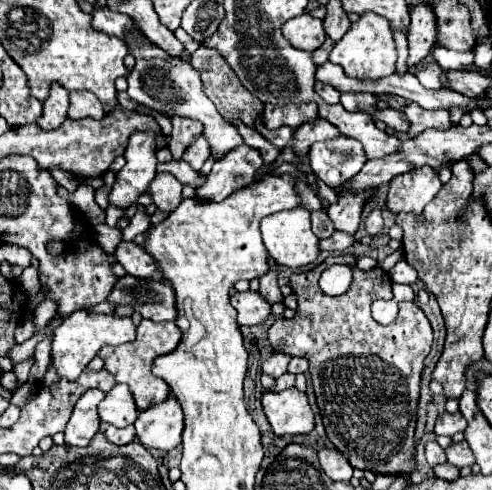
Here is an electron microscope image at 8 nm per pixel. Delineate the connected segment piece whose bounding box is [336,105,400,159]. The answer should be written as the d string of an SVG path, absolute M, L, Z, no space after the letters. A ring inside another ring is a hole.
M340 105L340 117L338 117L338 125L340 131L348 131L354 135L346 135L352 139L358 139L364 145L366 157L368 159L380 159L386 157L394 151L398 151L400 147L400 139L394 135L388 135L384 131L380 131L374 121L370 119L368 113L348 113L344 111L344 107Z

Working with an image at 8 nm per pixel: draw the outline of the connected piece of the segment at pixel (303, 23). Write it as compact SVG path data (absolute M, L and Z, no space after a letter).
M304 13L300 17L294 17L290 19L284 27L282 27L282 33L286 35L286 39L296 47L296 49L302 49L302 51L316 51L324 39L326 39L326 33L322 29L322 21Z

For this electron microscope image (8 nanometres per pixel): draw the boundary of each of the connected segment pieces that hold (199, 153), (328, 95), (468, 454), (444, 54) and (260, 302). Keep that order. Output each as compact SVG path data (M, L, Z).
M200 135L198 139L194 139L194 143L190 143L190 147L186 149L184 161L192 165L194 171L200 171L200 167L204 165L204 161L210 157L210 145L206 143L206 137Z
M316 83L316 93L326 101L326 103L338 103L340 101L340 91L326 83Z
M460 441L460 443L452 443L450 447L446 447L446 461L450 465L456 465L456 467L466 467L466 465L474 465L474 453L470 451L468 443L466 441Z
M438 47L434 51L434 59L436 63L448 71L448 69L462 69L466 65L474 65L474 49L472 51L450 51L444 47Z
M254 291L234 293L230 303L238 311L238 325L264 323L270 315L270 303L266 303L266 299L262 299L262 295Z

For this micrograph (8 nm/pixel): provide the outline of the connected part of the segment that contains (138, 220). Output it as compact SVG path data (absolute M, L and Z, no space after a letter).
M136 213L134 217L132 217L132 223L122 231L122 241L134 241L134 237L138 235L138 233L144 233L146 231L146 227L150 227L152 223L150 223L150 217L146 215L144 217L144 213Z

